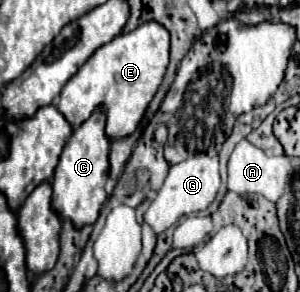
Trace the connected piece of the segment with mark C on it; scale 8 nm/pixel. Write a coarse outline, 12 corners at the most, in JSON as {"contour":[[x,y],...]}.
{"contour":[[105,115],[73,131],[51,181],[51,205],[75,229],[107,201]]}

